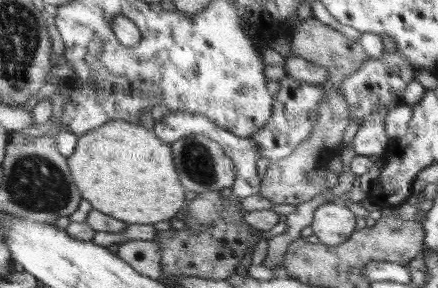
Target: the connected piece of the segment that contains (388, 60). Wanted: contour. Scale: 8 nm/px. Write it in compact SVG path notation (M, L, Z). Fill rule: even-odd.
M381 35L381 37L386 52L380 58L369 58L354 74L347 76L339 86L339 91L345 96L349 114L352 118L356 118L358 126L366 118L372 117L374 109L384 107L390 111L396 106L406 104L404 90L408 83L414 79L415 70L397 49L394 39L386 35Z

